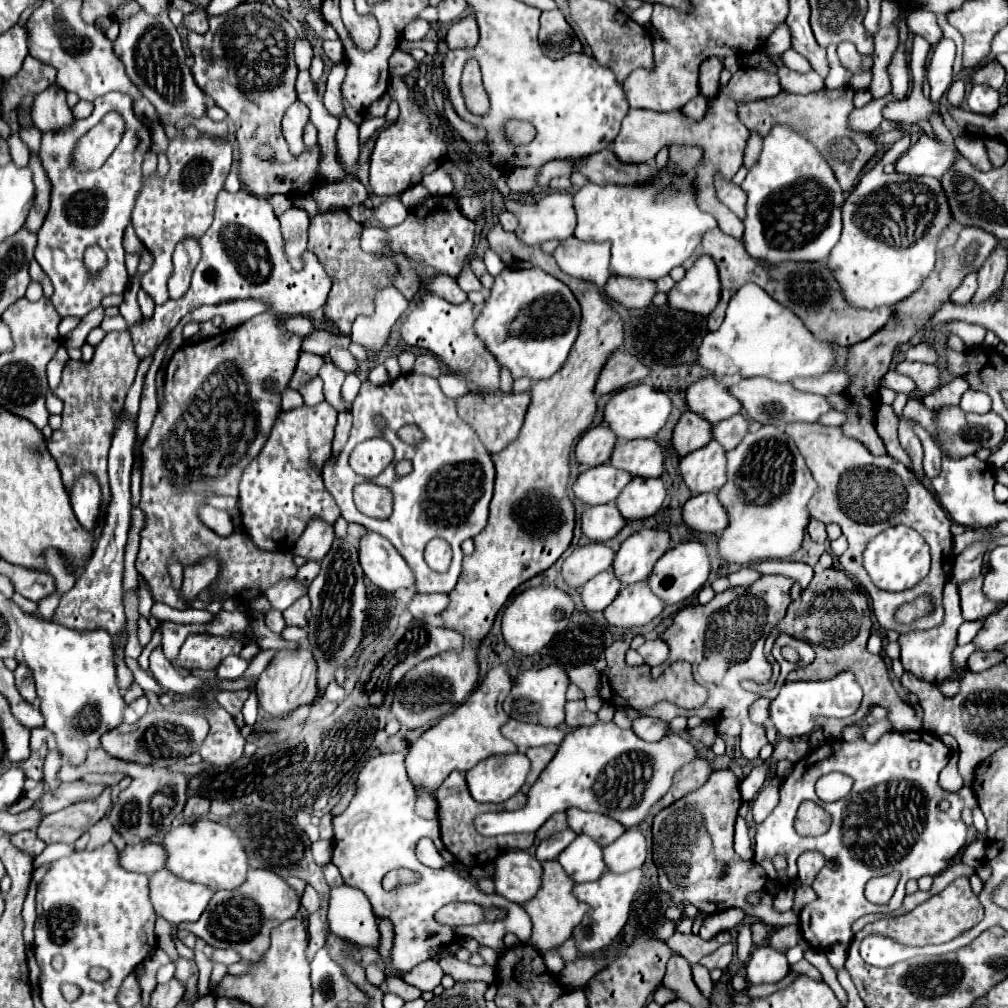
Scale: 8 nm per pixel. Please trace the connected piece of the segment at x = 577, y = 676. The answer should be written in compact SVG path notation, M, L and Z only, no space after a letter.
M580 665L568 669L568 677L572 683L576 683L584 695L598 695L598 679L600 673L592 665Z

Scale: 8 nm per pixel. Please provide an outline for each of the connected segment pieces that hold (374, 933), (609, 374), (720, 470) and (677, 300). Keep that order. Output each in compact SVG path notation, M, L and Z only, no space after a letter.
M342 885L330 891L328 921L334 935L354 941L360 947L376 949L380 945L378 921L372 917L368 897L354 887Z
M616 351L612 359L608 359L596 383L596 395L618 391L630 383L642 383L646 381L646 377L650 377L650 369L646 369L646 365L640 363L638 357L628 351Z
M712 439L706 447L682 457L680 471L692 495L718 491L726 477L726 451Z
M702 255L686 271L684 279L678 281L668 293L668 303L676 309L690 313L708 315L720 299L720 277L716 263Z

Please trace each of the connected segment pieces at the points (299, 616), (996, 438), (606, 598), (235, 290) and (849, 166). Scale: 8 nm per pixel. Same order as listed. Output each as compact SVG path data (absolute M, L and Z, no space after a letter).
M304 595L300 597L294 605L290 605L284 613L284 621L288 623L296 623L296 627L306 627L308 625L308 615L310 615L310 599Z
M944 407L940 411L938 417L938 439L944 447L944 451L948 451L952 457L964 457L964 455L972 455L978 449L998 449L1004 439L1006 439L1006 423L1000 415L996 415L994 411L984 413L984 415L976 415L976 413L964 413L960 407Z
M610 569L590 579L590 583L580 589L580 597L588 611L604 611L616 599L622 587L624 585L620 583L620 579L616 579L614 571Z
M246 189L238 193L220 191L216 199L214 223L200 239L202 259L198 261L190 289L176 301L156 305L152 319L140 321L130 329L134 349L140 361L154 355L166 335L180 323L182 317L202 305L216 305L232 299L266 299L272 303L272 311L278 315L306 315L324 307L332 281L324 271L324 265L314 253L306 253L306 265L302 271L294 271L284 255L284 241L280 235L280 223L272 211L268 199L256 197Z
M840 87L834 91L820 89L820 91L814 91L808 95L782 91L776 97L740 103L738 117L750 131L758 131L760 135L766 135L770 131L770 127L774 127L776 123L788 123L790 127L794 127L796 131L806 135L822 151L824 159L836 173L842 189L846 193L850 193L852 187L858 183L862 169L876 153L876 141L872 139L870 133L852 131L848 127L848 117L850 117L850 111L854 109L852 99L854 99L852 87Z

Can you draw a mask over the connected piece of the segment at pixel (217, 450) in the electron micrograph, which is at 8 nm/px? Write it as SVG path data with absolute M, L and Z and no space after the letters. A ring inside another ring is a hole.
M271 312L260 313L246 321L244 325L230 329L226 333L202 339L198 343L186 343L174 351L166 369L166 403L158 409L154 425L148 433L148 441L142 447L142 501L140 507L146 513L146 527L140 533L140 551L136 559L138 573L148 581L154 601L166 603L176 609L186 609L186 603L178 603L178 591L170 585L170 575L166 569L166 559L176 553L182 565L196 563L204 555L216 555L222 561L216 583L212 585L214 595L230 599L236 595L244 599L258 597L266 587L284 577L296 577L298 567L294 565L294 555L288 551L266 553L256 551L256 547L246 539L246 535L220 537L210 531L196 515L206 495L238 495L238 479L244 467L260 453L264 447L272 423L280 413L280 391L288 387L300 355L302 337L286 331L282 327L282 317Z

